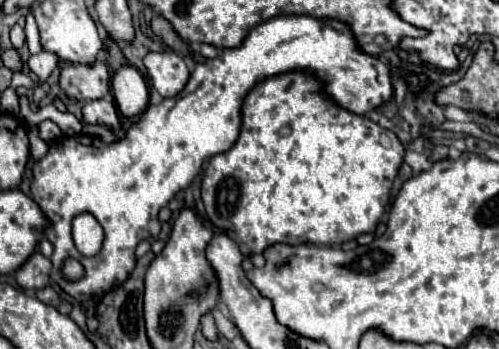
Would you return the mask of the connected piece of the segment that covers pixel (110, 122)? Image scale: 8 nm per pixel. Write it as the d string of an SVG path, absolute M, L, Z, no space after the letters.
M106 99L86 101L82 107L82 115L84 115L82 121L88 125L102 125L112 131L120 129L120 117L112 101L106 101Z

